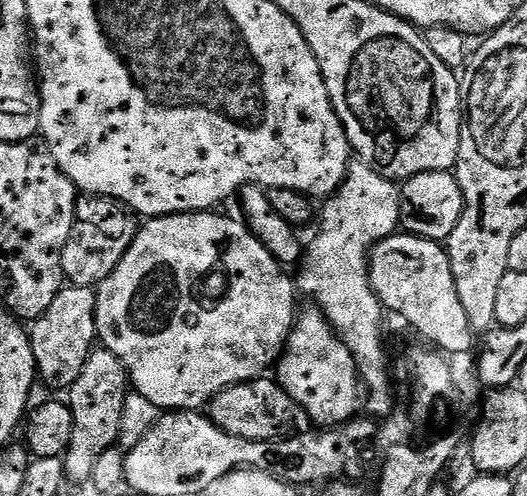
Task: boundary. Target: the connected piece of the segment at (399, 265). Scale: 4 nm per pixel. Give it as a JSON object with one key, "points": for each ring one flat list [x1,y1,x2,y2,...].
{"points":[[404,232,384,238,369,256,369,279,381,305,390,315,398,314,421,337,418,339,449,356,465,354,472,348,475,333,459,302,451,264,442,243]]}

